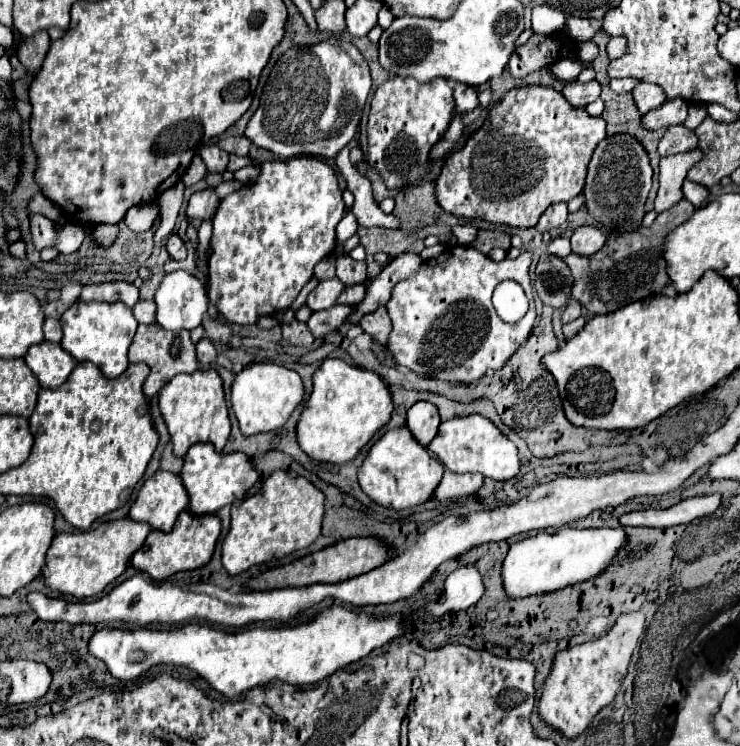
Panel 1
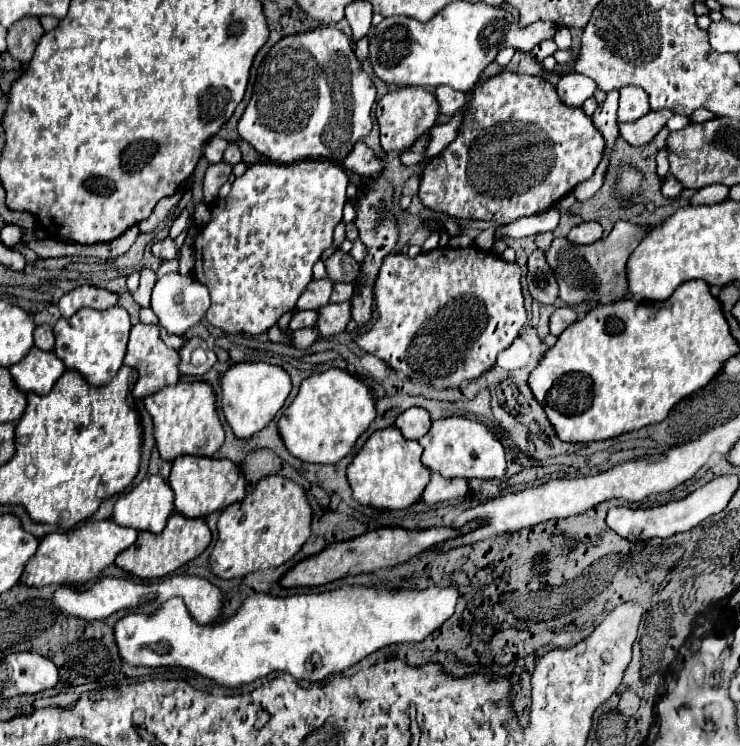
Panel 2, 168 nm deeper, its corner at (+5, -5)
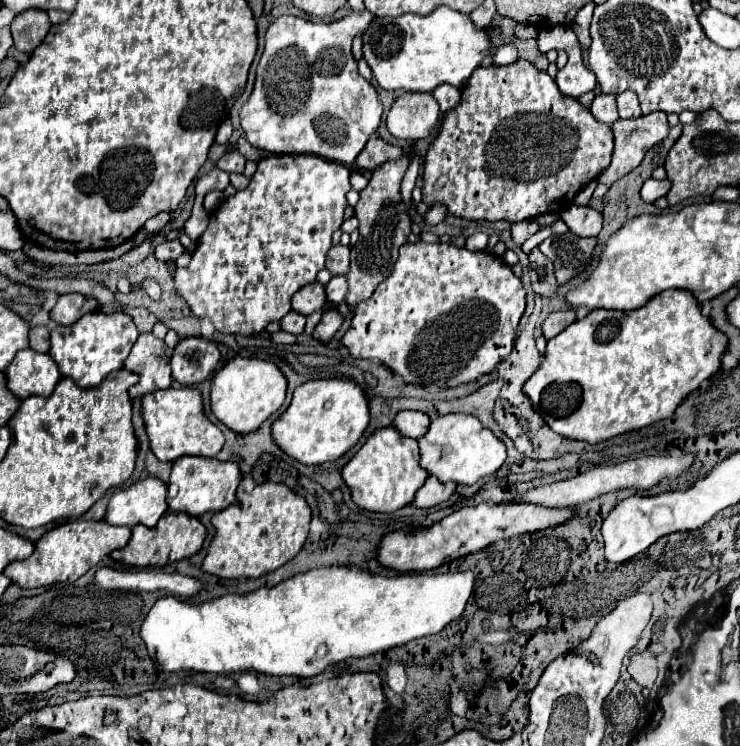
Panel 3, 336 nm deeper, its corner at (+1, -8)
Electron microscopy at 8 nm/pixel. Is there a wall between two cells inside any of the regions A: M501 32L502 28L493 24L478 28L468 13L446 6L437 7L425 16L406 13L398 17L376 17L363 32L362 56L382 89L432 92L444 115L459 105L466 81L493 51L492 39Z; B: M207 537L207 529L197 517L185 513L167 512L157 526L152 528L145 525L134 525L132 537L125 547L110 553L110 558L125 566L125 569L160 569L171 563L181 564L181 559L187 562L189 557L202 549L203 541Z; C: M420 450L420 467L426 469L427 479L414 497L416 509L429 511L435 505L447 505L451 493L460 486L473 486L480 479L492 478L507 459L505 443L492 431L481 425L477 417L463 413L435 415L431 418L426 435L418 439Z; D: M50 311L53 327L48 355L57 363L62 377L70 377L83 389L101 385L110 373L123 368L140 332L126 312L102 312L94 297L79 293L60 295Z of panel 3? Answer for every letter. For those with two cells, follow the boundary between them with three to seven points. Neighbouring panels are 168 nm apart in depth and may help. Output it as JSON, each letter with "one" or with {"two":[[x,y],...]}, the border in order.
{"A":{"two":[[461,90],[451,84],[443,83],[431,91]]},"B":"one","C":{"two":[[430,475],[432,474],[442,482],[452,481],[459,486]]},"D":{"two":[[99,310],[85,313],[71,324],[56,323],[53,325]]}}

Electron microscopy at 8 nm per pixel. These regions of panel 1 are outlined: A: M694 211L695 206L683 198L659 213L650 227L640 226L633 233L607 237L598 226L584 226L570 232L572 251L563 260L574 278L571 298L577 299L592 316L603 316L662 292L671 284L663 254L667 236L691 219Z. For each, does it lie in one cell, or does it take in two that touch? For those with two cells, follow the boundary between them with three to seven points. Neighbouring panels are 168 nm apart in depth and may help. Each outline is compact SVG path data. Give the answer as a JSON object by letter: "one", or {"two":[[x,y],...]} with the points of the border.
{"A":{"two":[[608,237],[596,252],[588,256],[579,256],[571,252]]}}

